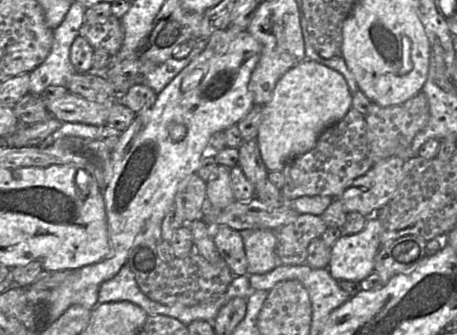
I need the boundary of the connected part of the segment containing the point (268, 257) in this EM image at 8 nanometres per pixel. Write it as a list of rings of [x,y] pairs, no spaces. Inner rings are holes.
[[[245,229],[240,231],[248,261],[247,275],[264,274],[279,264],[276,253],[275,231],[270,229]]]

